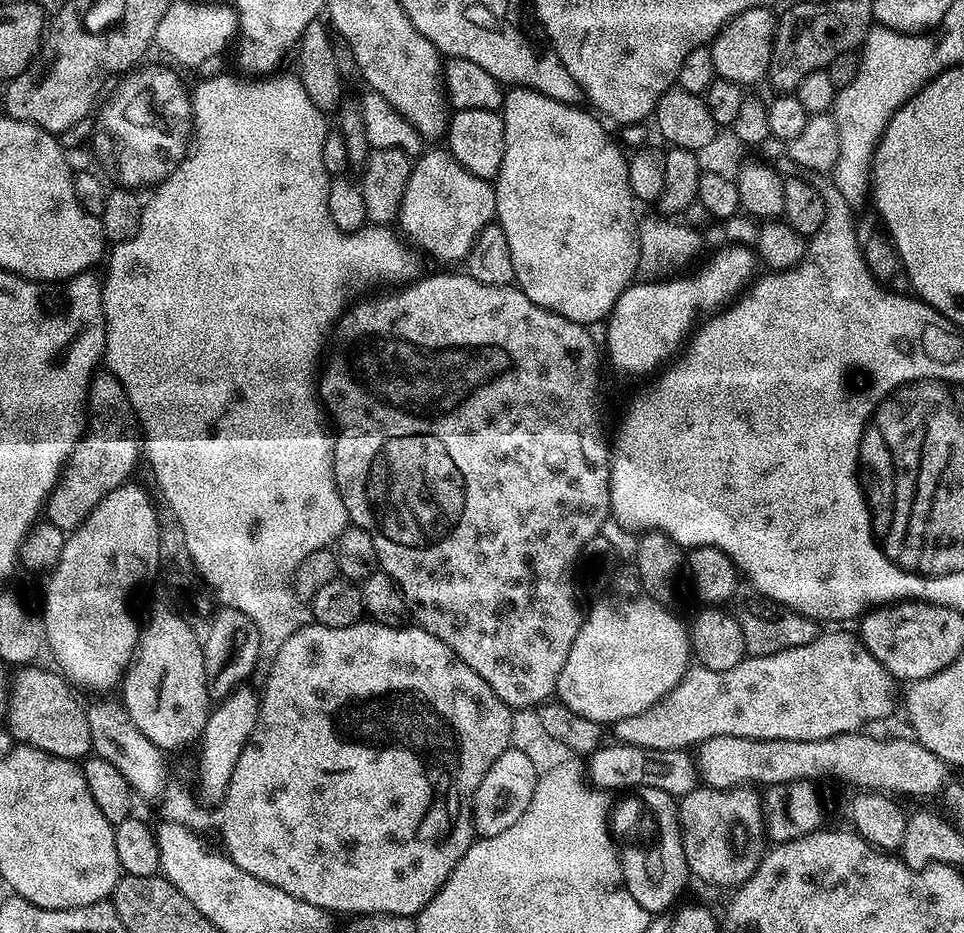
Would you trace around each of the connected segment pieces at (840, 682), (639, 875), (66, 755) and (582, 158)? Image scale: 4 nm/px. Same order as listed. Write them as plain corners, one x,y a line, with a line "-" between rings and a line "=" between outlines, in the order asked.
821,631
806,646
769,656
748,656
730,670
689,667
670,694
642,710
642,714
630,714
630,718
615,721
610,731
621,744
655,752
688,750
706,738
722,734
759,740
821,740
840,732
858,732
875,720
886,719
896,708
895,686
894,677
853,633
851,636
848,632
=
640,785
644,792
642,799
652,804
652,810
660,820
660,848
652,848
652,852
628,852
620,860
624,871
624,884
634,894
634,902
642,906
649,914
664,914
668,907
684,892
690,881
686,850
680,837
680,813
677,797
666,794
666,790
658,790
654,786
=
24,666
10,684
10,699
8,702
8,714
6,726
12,732
16,742
29,748
37,748
51,756
57,756
63,760
83,761
93,751
94,741
90,722
85,705
80,705
80,700
75,696
73,685
59,671
47,672
40,666
=
509,87
504,94
504,153
500,174
494,181
496,190
496,216
500,229
506,234
506,242
510,242
510,259
514,262
515,283
538,306
558,314
562,318
570,318
570,322
578,322
585,326
599,324
611,316
612,307
618,298
628,289
628,285
637,279
640,272
640,233
638,231
638,215
632,207
632,191
628,181
628,160
625,149
615,139
608,137
608,132
595,120
591,111
583,112
580,106
563,104
554,98
544,96
533,88

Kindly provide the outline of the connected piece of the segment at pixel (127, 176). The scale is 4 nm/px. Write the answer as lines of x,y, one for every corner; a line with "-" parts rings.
141,67
139,70
132,70
127,73
119,81
120,85
116,88
116,93
109,98
108,101
103,104
99,109
100,112
100,124
98,120
98,130
93,131
92,139
90,141
91,151
94,153
95,159
98,161
98,164
105,168
110,175
116,179
115,183
117,185
123,186
129,190
141,190
149,184
149,186
155,186
160,183
160,181
165,180
174,169
179,166
180,161
184,159
186,153
190,148
190,137
194,132
194,121
192,118
192,97
190,95
189,89
184,89
184,84
171,72
168,68
144,68

